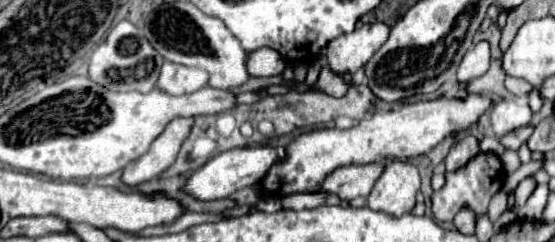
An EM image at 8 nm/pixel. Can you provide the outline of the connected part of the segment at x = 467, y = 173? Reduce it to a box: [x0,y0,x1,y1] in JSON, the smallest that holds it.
[431,152,505,222]

